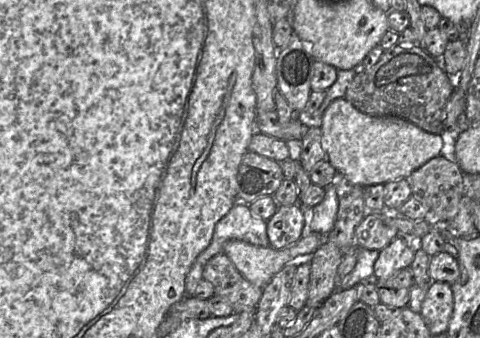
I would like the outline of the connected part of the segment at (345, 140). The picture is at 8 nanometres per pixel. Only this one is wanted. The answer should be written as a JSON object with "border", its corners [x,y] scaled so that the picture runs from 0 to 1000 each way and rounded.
{"border":[[[702,290],[692,299],[669,352],[656,364],[669,376],[671,432],[679,450],[679,470],[704,515],[750,553],[846,530],[896,470],[915,462],[923,438],[923,411],[915,396],[892,393],[831,346],[765,340],[742,322],[721,290]]]}

